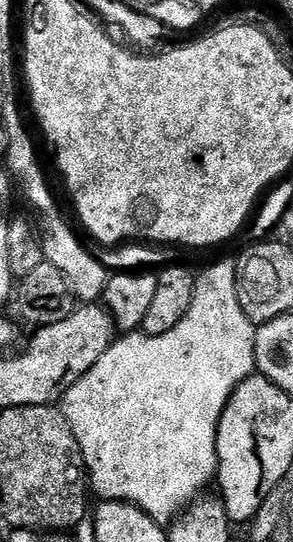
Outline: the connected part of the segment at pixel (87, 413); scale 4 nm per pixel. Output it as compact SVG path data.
M220 260L217 264L212 264L196 278L196 289L194 290L194 302L190 310L186 310L186 318L174 326L174 330L169 330L167 334L157 336L145 336L143 331L137 330L121 335L109 348L94 366L64 396L62 401L62 411L66 422L70 422L70 430L74 430L74 438L78 438L80 449L84 455L84 466L88 469L88 479L93 493L100 495L101 501L120 500L123 504L133 504L142 509L150 518L154 518L159 524L171 525L172 521L205 491L208 483L215 481L218 476L220 463L218 462L218 450L216 449L216 439L218 438L218 426L224 413L224 408L228 405L228 399L232 396L232 391L253 375L257 371L256 355L254 354L254 342L256 341L257 325L246 318L242 306L238 302L238 286L236 285L236 260Z

